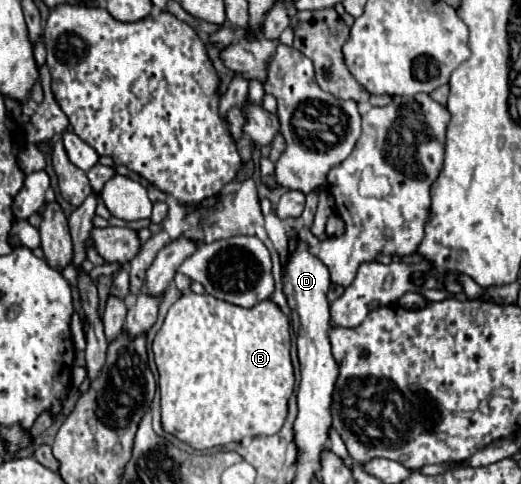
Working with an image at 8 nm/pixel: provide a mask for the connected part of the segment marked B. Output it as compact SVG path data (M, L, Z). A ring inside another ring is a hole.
M182 293L182 297L168 309L164 325L152 343L160 375L162 429L200 451L240 441L246 435L278 433L288 415L288 399L294 391L290 343L290 321L272 301L262 301L250 309L242 309L208 293Z

